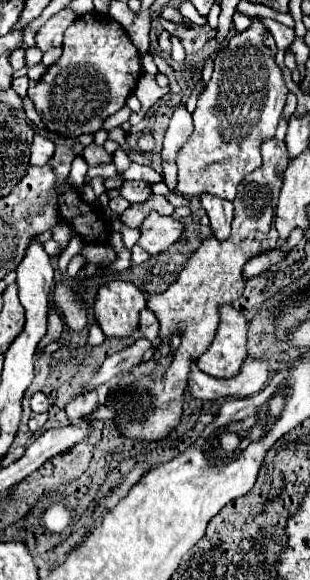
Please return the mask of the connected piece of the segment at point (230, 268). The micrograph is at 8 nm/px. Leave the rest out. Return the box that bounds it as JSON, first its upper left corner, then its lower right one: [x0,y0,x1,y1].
[107,139,289,443]

